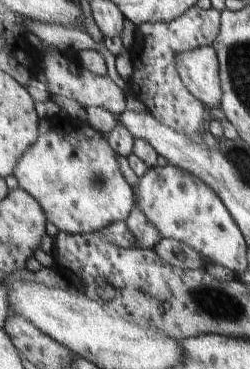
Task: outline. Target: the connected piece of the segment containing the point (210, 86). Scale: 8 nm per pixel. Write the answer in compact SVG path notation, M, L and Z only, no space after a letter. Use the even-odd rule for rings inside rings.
M214 46L201 47L177 57L185 86L208 107L221 108L224 96L220 75L220 58Z

